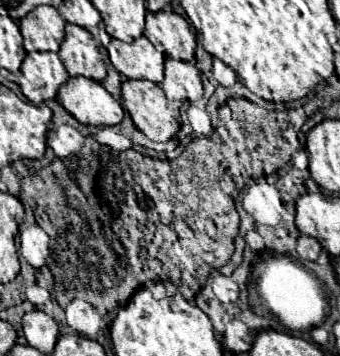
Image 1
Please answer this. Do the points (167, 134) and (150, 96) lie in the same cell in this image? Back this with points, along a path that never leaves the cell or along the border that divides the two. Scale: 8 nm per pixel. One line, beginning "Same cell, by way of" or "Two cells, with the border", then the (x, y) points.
Same cell, by way of (147, 102)

